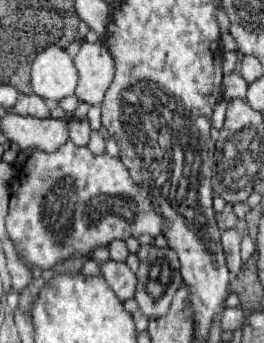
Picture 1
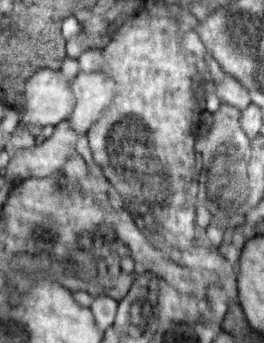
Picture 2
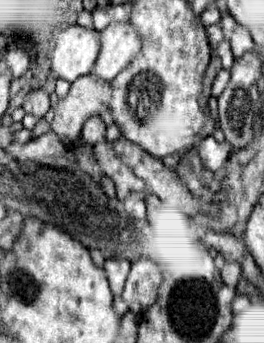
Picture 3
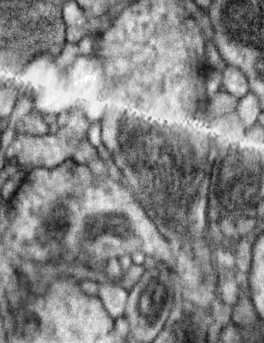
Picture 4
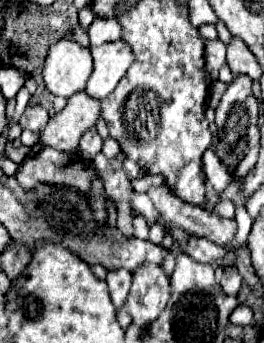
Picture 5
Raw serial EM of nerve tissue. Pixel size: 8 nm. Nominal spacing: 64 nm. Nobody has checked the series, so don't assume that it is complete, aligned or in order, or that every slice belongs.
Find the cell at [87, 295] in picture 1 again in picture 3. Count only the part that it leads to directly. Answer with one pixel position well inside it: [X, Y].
[55, 303]

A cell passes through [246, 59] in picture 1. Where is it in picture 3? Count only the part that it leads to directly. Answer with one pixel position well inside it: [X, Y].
[238, 36]

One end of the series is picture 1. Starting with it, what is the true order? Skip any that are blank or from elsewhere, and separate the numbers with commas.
1, 4, 2, 5, 3

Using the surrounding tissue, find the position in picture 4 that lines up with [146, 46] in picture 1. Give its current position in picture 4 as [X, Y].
[133, 61]

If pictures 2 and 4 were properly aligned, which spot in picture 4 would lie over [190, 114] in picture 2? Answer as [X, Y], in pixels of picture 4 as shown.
[188, 102]

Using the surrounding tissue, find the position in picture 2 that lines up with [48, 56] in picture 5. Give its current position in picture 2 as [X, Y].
[36, 84]

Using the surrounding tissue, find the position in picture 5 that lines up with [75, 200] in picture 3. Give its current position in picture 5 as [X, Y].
[75, 216]

